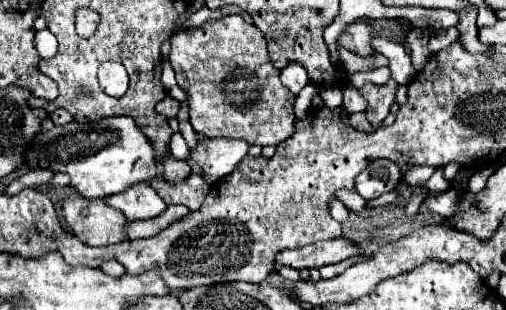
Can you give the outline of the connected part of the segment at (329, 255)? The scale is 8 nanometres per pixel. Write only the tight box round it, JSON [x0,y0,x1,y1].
[273,239,359,273]

